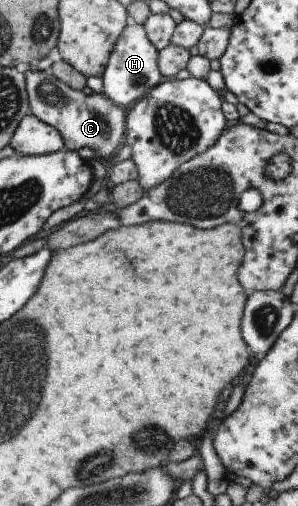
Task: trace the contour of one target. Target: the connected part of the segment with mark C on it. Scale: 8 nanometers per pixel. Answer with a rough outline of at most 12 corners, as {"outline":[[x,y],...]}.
{"outline":[[48,71],[24,76],[30,114],[64,150],[108,166],[124,144],[124,108]]}

